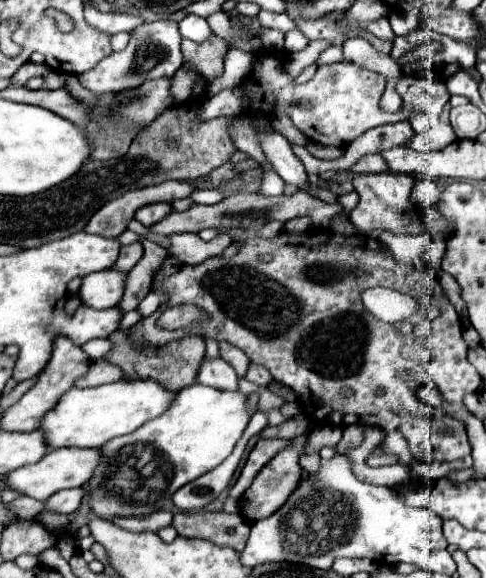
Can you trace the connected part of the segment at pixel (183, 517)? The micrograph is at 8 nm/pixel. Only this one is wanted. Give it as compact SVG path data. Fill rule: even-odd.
M197 511L197 513L175 513L173 527L181 537L199 537L207 539L219 547L231 547L235 551L243 551L249 525L241 515L225 513L225 511ZM227 531L233 533L227 533Z

